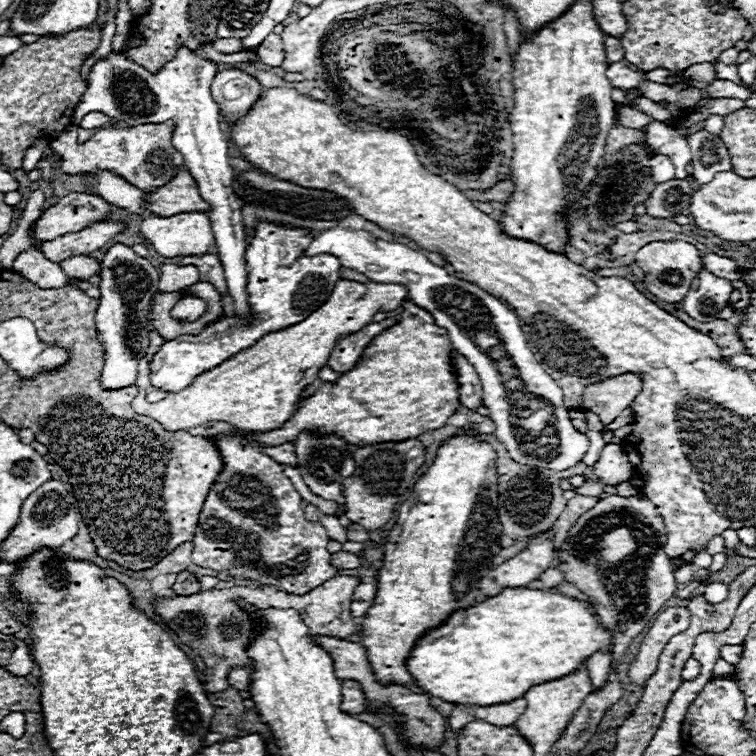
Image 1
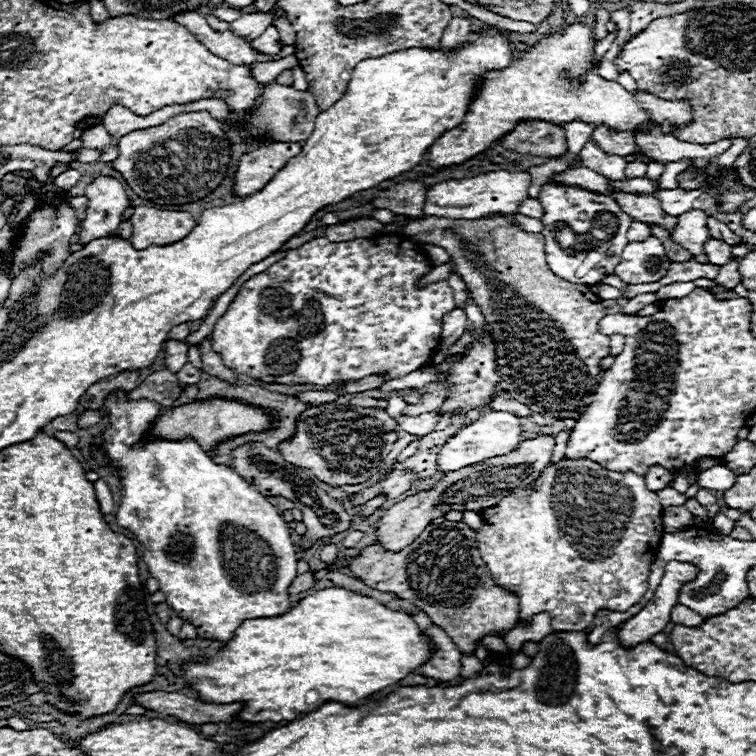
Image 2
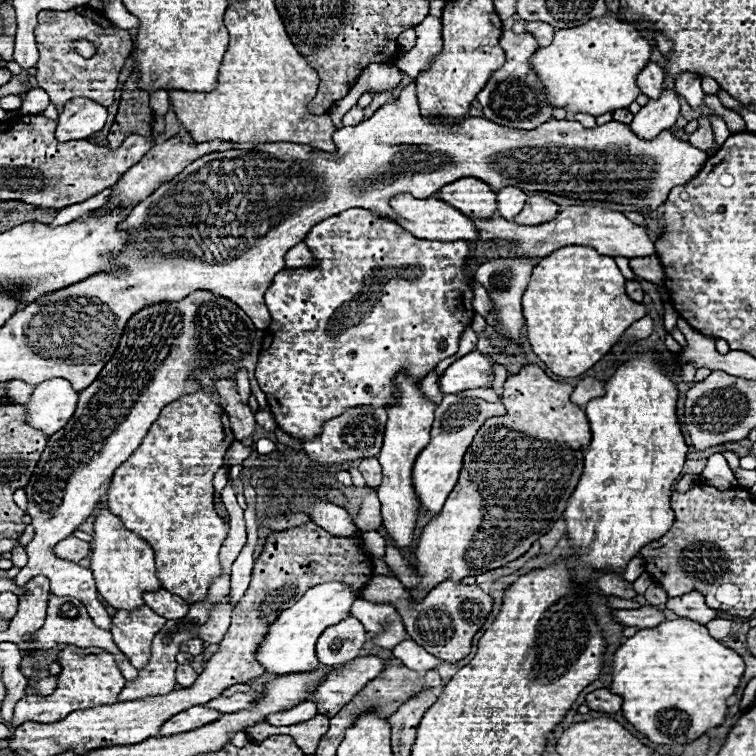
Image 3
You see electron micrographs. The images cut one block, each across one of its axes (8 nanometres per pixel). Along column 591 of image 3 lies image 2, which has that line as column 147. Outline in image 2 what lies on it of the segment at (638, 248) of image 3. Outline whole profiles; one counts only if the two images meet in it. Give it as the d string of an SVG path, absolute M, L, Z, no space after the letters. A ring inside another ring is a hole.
M136 206L132 214L132 246L144 250L152 244L172 244L188 236L196 226L190 212L156 210L148 206Z

